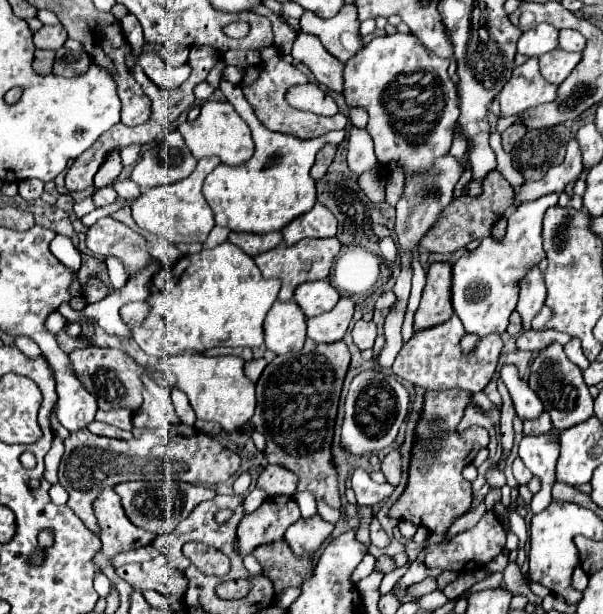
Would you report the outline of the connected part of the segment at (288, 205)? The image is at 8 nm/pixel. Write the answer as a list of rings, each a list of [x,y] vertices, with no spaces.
[[[221,78],[221,92],[225,94],[225,98],[235,106],[235,110],[241,114],[241,118],[249,124],[251,132],[255,132],[255,154],[251,160],[247,160],[241,166],[227,166],[227,164],[219,164],[207,178],[203,184],[203,196],[207,200],[207,204],[211,206],[213,214],[215,214],[215,222],[217,226],[225,226],[233,232],[253,232],[253,234],[269,234],[273,230],[281,230],[283,226],[287,226],[291,220],[295,220],[297,216],[309,212],[315,206],[315,180],[309,176],[309,170],[315,162],[315,154],[326,144],[340,144],[346,135],[345,129],[331,131],[323,136],[311,138],[311,140],[303,140],[291,134],[281,134],[281,132],[271,132],[267,130],[253,114],[249,102],[243,98],[243,90],[231,82],[225,82]]]

